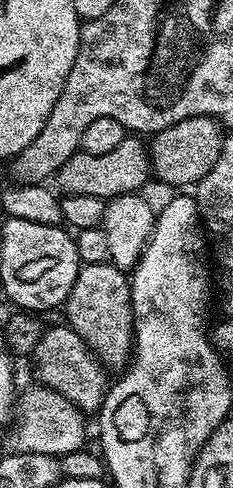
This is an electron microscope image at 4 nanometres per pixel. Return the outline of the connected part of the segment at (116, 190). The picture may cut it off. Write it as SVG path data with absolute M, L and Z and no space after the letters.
M128 135L115 147L108 151L108 155L88 155L76 152L64 167L60 167L56 174L57 188L66 195L96 195L103 199L119 197L125 193L139 192L146 180L151 180L150 154L148 145L141 136Z

